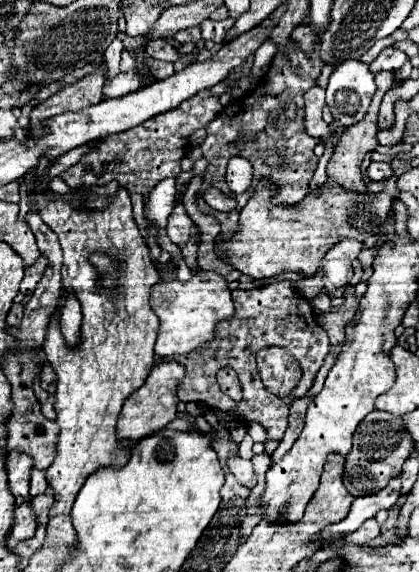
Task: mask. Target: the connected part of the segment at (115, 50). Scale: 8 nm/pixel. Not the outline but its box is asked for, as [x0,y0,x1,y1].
[105,38,124,79]

